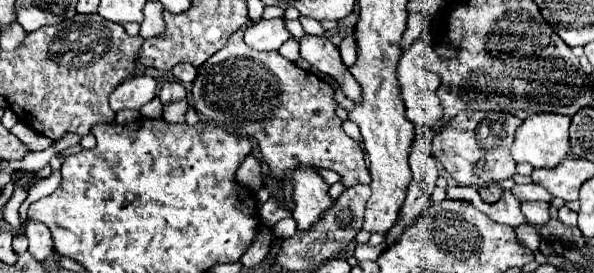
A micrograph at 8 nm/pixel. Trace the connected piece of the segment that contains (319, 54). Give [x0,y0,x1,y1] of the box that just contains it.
[298,35,360,103]

